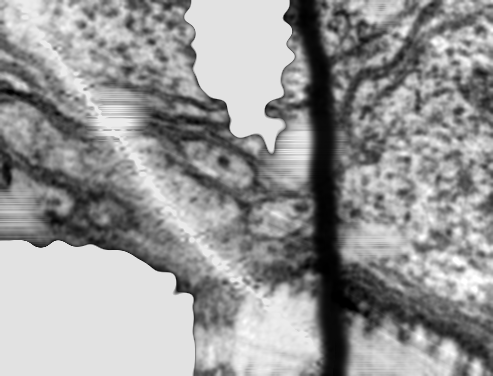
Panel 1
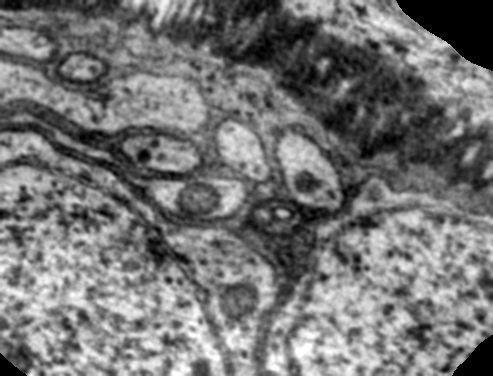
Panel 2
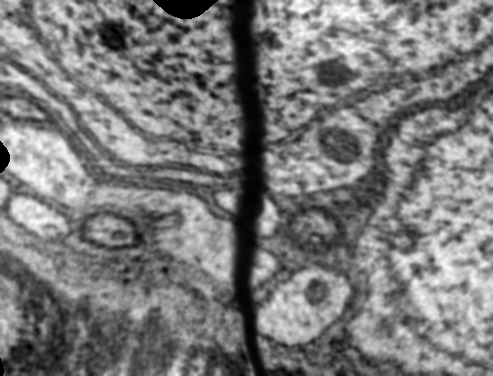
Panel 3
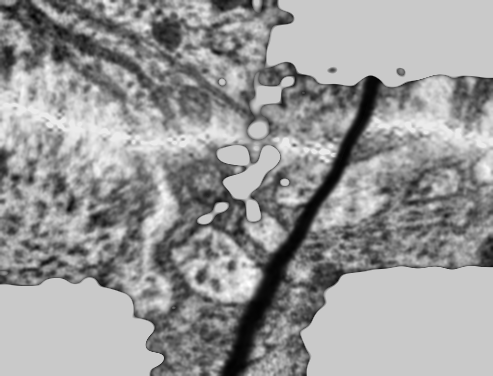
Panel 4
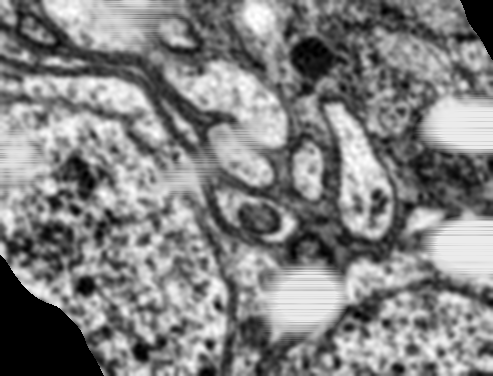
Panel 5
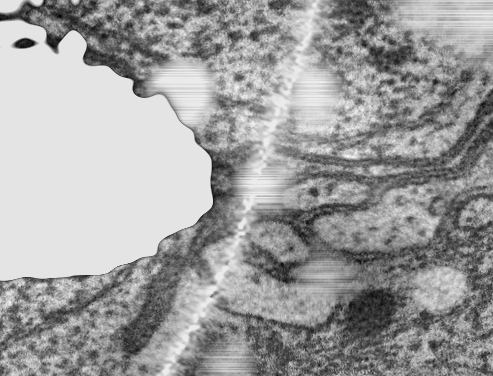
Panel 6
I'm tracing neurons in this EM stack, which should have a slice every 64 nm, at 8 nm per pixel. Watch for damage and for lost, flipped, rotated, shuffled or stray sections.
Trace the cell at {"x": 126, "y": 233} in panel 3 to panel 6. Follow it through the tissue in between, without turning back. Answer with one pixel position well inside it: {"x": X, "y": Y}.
{"x": 476, "y": 214}

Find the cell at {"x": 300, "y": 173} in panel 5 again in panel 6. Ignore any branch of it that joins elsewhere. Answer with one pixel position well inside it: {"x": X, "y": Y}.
{"x": 280, "y": 241}

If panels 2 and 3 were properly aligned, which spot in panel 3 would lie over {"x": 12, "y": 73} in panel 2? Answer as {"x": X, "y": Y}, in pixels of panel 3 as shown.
{"x": 63, "y": 189}

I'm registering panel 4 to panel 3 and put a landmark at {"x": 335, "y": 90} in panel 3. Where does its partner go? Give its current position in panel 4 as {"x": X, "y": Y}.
{"x": 171, "y": 50}

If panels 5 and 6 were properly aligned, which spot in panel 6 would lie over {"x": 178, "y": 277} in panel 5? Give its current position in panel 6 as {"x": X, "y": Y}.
{"x": 266, "y": 64}

